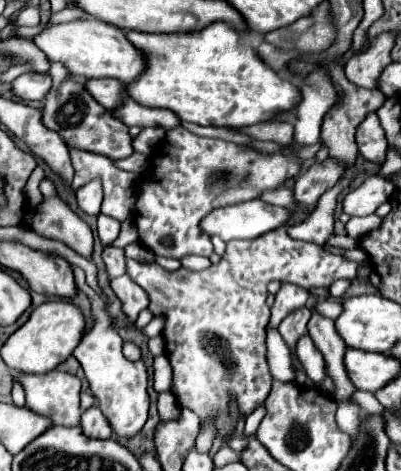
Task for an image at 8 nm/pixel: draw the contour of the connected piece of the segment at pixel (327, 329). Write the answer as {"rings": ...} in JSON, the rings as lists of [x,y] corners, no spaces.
{"rings":[[[311,310],[311,320],[307,324],[309,336],[313,338],[315,346],[323,354],[327,362],[327,370],[331,380],[335,382],[335,400],[351,400],[349,396],[355,392],[355,386],[349,382],[345,364],[343,364],[343,354],[345,354],[345,342],[339,338],[333,320],[321,316],[317,310]]]}

